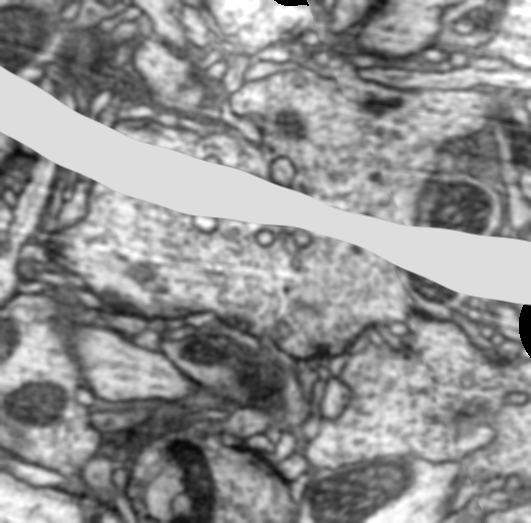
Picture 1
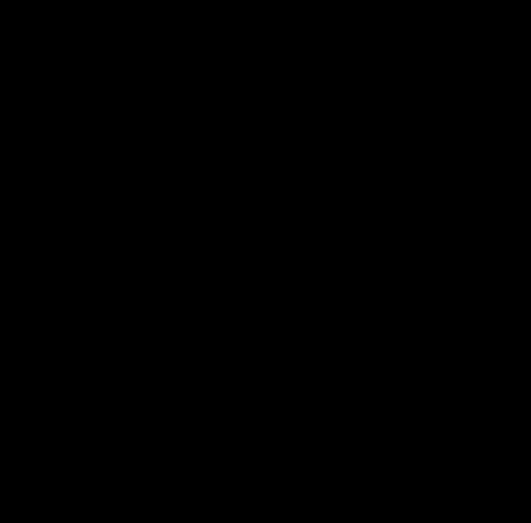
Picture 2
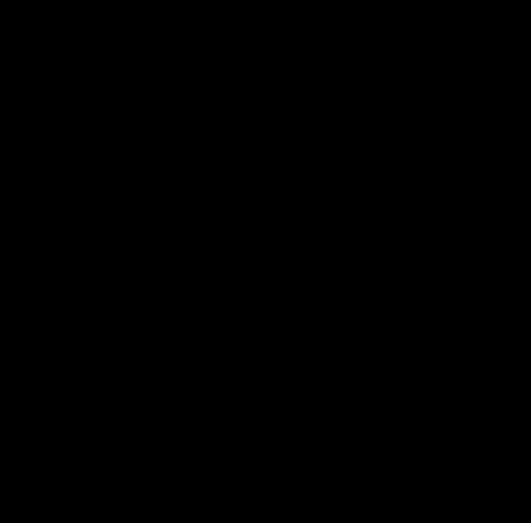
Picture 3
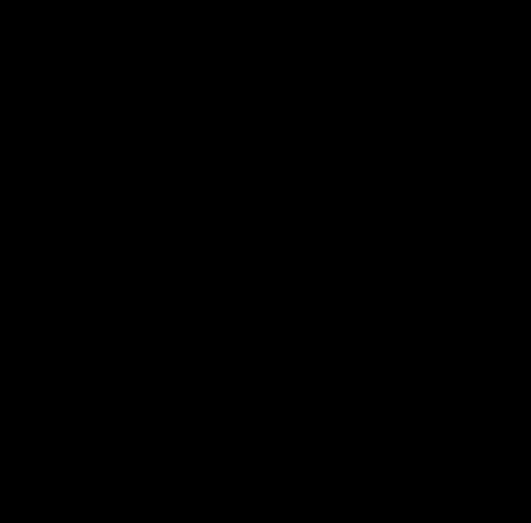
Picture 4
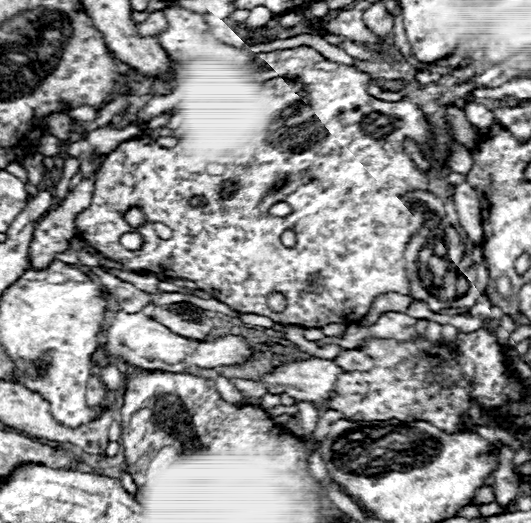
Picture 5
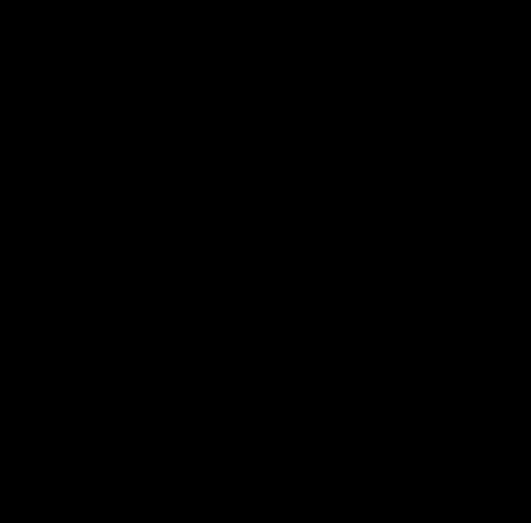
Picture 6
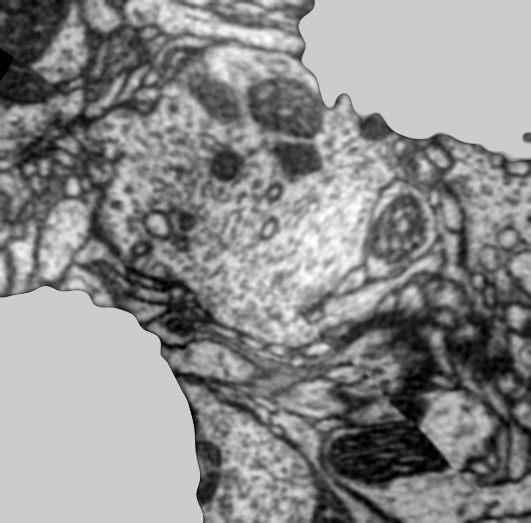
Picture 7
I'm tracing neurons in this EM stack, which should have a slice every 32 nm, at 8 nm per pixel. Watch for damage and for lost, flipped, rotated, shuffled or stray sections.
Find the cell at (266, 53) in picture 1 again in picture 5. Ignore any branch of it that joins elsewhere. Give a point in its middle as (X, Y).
(290, 21)

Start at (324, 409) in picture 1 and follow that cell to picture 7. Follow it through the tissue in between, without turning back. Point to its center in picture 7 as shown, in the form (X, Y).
(347, 374)

